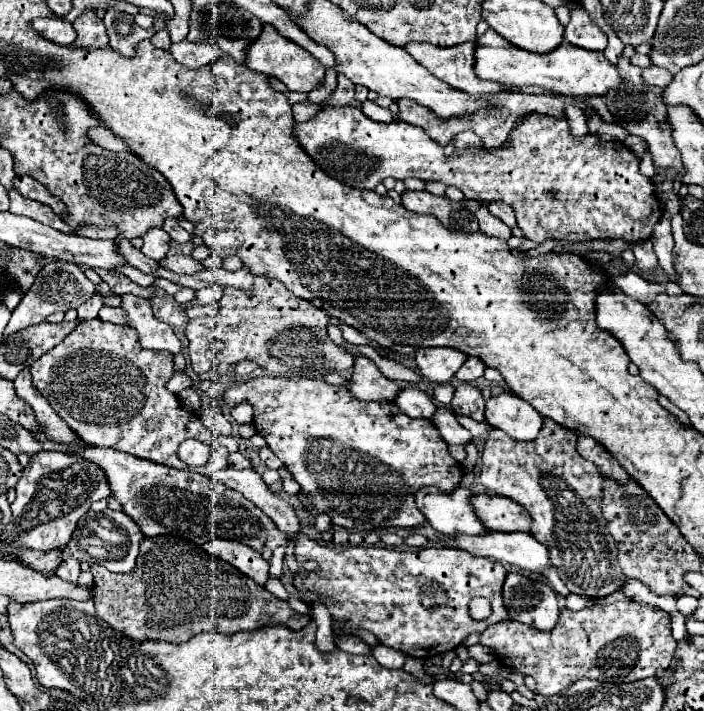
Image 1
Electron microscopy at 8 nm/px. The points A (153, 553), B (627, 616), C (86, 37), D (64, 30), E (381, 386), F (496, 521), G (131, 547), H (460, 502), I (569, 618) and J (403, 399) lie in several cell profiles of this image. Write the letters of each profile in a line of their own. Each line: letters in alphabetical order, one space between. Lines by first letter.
A
B I
C
D
E
F
G
H
J

